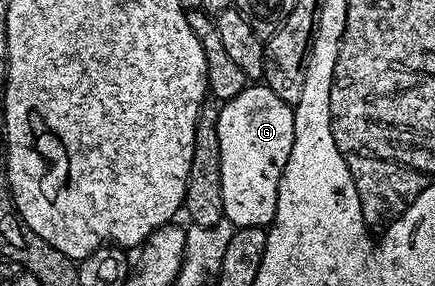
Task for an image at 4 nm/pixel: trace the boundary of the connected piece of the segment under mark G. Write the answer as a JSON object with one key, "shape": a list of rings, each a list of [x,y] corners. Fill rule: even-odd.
{"shape":[[[264,83],[246,84],[235,99],[221,105],[221,114],[217,124],[219,135],[219,159],[221,160],[221,186],[223,187],[223,211],[225,220],[236,228],[267,227],[275,219],[277,196],[279,195],[279,179],[283,175],[283,167],[291,155],[291,147],[295,139],[294,106],[283,103],[275,91],[271,91]]]}

